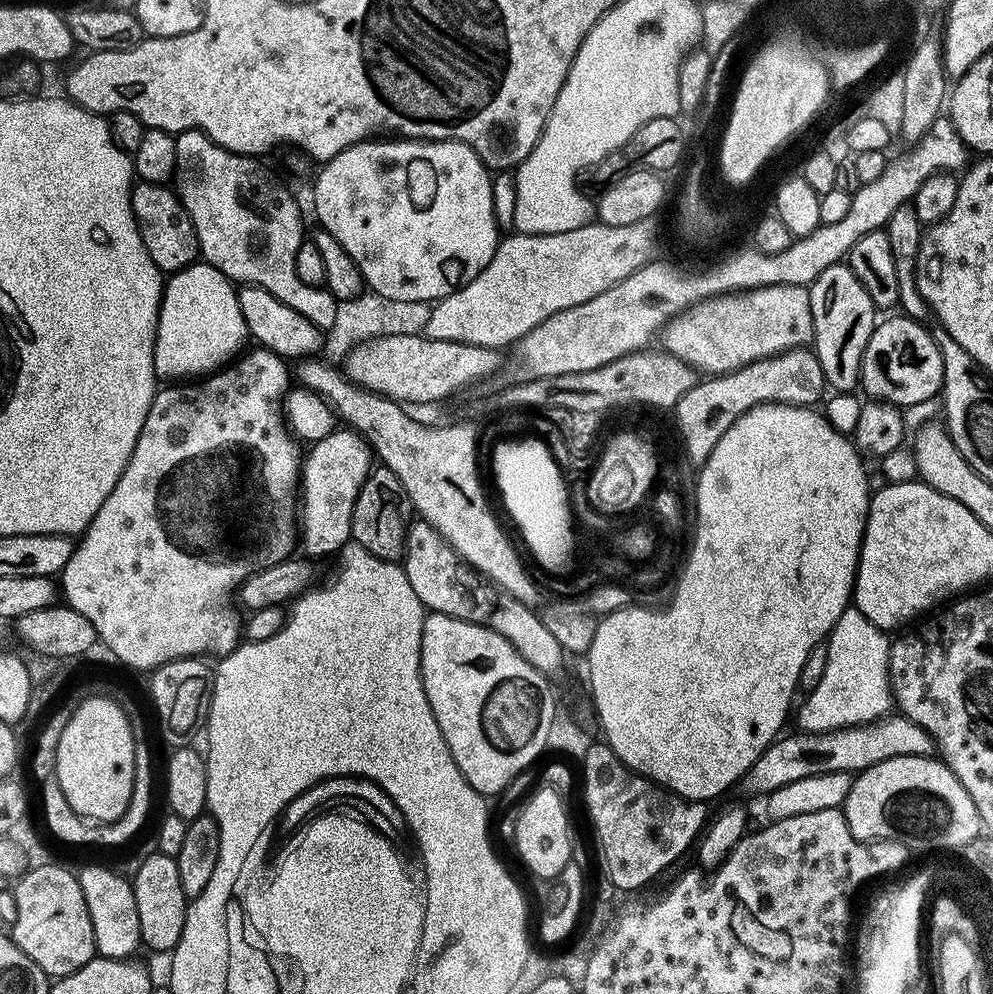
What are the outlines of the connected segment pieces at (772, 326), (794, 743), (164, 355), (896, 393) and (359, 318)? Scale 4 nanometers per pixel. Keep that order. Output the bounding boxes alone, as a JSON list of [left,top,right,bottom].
[[663,284,811,368],[738,714,936,798],[154,262,248,382],[859,314,944,410],[324,290,431,360]]

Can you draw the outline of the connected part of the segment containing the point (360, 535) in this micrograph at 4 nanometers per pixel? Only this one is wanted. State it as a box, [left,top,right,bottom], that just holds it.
[351,467,414,562]

